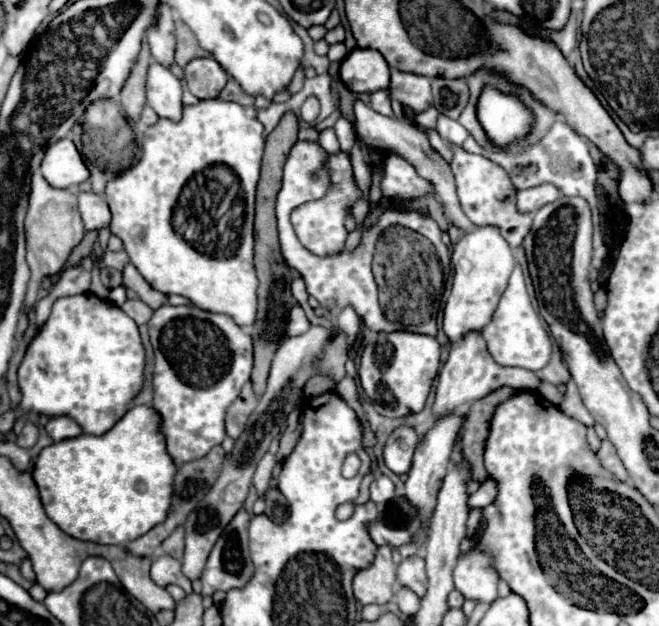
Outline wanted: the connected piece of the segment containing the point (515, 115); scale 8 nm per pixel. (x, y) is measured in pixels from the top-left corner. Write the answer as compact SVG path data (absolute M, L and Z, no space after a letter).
M485 84L481 90L481 96L477 100L477 120L483 126L487 140L503 152L521 152L527 148L527 138L533 130L535 124L535 114L533 110L517 96L517 94L505 94L497 90L491 84Z

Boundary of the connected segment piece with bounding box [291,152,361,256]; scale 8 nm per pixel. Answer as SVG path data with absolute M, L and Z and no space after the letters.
M345 152L329 154L327 156L327 168L331 172L331 190L321 200L297 206L293 210L293 214L291 214L291 222L293 222L293 228L297 232L297 238L301 240L301 244L305 248L309 248L313 254L319 254L319 256L337 254L337 252L343 250L345 238L347 238L347 230L343 226L347 208L351 208L353 202L357 198L361 198L361 190L357 188L357 184L353 180L351 160L349 160L349 156Z

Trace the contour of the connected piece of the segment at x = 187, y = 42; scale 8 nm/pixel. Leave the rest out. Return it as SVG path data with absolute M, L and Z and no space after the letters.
M177 22L177 28L175 28L175 36L177 36L177 50L175 50L175 62L179 66L187 66L191 60L195 58L211 58L209 52L205 52L195 34L183 24L183 22Z

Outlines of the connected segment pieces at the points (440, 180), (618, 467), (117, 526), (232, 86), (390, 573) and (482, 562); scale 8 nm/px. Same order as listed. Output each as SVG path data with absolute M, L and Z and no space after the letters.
M359 98L353 102L353 112L355 112L355 118L357 118L357 124L355 124L355 132L357 132L357 138L361 142L365 142L367 146L373 146L373 148L379 148L379 150L387 150L391 154L397 154L401 158L405 158L411 166L415 166L415 170L419 172L421 178L429 180L433 184L433 192L437 196L437 200L443 204L445 208L445 216L447 220L457 226L459 230L463 232L471 232L475 226L473 222L463 214L461 210L461 204L459 204L459 198L457 198L457 186L455 186L455 178L453 178L453 172L449 168L449 164L445 162L445 158L429 144L425 132L421 132L415 124L411 124L409 120L395 120L395 118L387 118L379 112L375 112L373 108L369 108L365 102L361 102Z
M603 440L603 442L601 442L599 458L601 458L603 466L617 476L617 480L627 480L627 470L625 470L621 458L617 456L617 452L615 452L615 448L613 448L613 444L611 444L609 440Z
M133 406L101 436L81 434L43 448L35 458L31 476L39 488L47 516L65 534L95 544L127 544L165 520L171 504L175 470L173 460L169 460L165 452L165 440L161 440L161 432L157 432L157 412L153 412L151 406Z
M229 78L227 86L221 90L219 98L221 98L221 100L231 100L231 102L237 102L237 104L241 104L241 106L251 106L251 104L255 102L255 96L245 94L245 92L243 92L243 88L241 88L241 86L239 86L233 78Z
M379 546L371 566L357 570L353 578L353 594L361 604L387 604L393 600L397 586L391 548Z
M471 548L467 554L459 556L459 562L453 570L455 588L475 602L495 602L497 600L497 572L489 564L489 556Z

